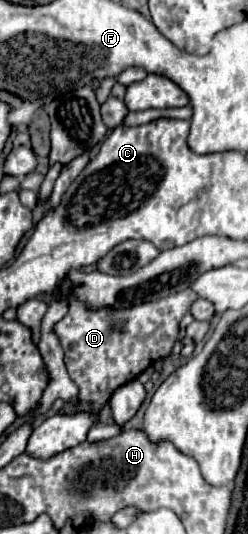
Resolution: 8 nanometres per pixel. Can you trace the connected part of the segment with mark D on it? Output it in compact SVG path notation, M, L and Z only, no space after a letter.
M184 290L130 310L86 310L86 306L70 302L70 310L54 326L54 334L64 350L66 370L80 390L70 402L80 400L82 404L78 408L64 406L64 412L92 410L98 414L118 386L138 378L150 364L168 356L178 340L178 324L196 296L194 290Z

